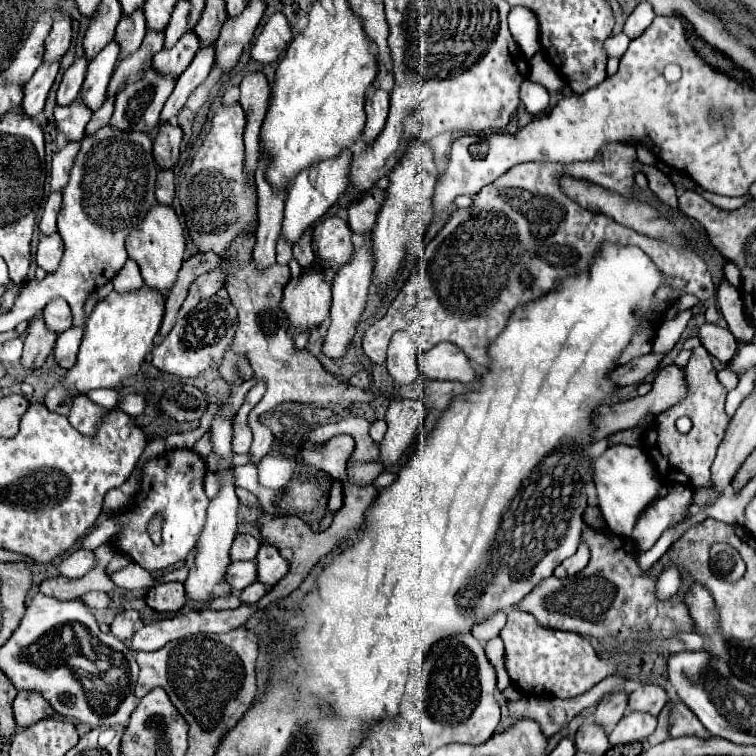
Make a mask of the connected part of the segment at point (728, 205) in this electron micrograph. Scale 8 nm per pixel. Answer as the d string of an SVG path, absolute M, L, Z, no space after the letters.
M703 190L703 192L701 192L701 196L703 196L705 200L709 200L711 204L715 204L715 206L723 208L723 210L735 210L735 208L741 208L747 200L751 200L749 196L741 196L741 198L727 198L727 196L711 194L711 192L707 192L707 190Z

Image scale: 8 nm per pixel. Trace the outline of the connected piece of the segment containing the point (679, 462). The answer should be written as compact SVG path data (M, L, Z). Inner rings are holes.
M703 346L693 348L693 354L691 354L691 358L689 358L689 362L683 370L685 370L687 396L679 404L675 404L669 410L657 414L655 428L653 428L655 436L657 436L655 442L653 442L655 452L649 452L649 448L645 448L645 450L647 450L649 458L655 462L657 470L659 470L659 476L661 476L661 482L665 486L669 486L671 482L677 482L677 484L685 484L693 490L711 488L713 486L711 466L713 466L713 460L717 456L717 448L719 448L721 440L725 438L725 432L727 432L729 422L731 422L731 418L725 414L727 390L717 382L717 372L713 368L711 354ZM679 416L689 416L691 418L693 428L691 428L689 434L679 434L677 432L675 420Z

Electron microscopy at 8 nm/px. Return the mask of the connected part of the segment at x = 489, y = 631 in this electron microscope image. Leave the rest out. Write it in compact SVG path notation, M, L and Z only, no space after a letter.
M505 610L493 612L491 616L487 616L485 620L481 620L479 624L475 624L475 628L471 630L471 634L473 634L481 644L485 644L485 642L489 642L491 638L495 638L495 636L501 632L501 628L505 626L505 618L507 618Z

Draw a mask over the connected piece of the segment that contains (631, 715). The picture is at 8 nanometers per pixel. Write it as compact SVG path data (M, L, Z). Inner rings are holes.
M627 710L621 722L611 730L609 742L611 746L617 744L631 744L631 742L645 742L647 736L655 730L657 718L649 712L633 712Z

